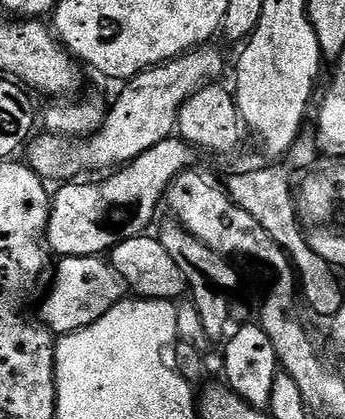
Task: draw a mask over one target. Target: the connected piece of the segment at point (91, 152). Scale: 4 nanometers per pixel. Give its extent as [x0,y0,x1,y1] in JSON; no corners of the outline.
[26,45,224,181]

